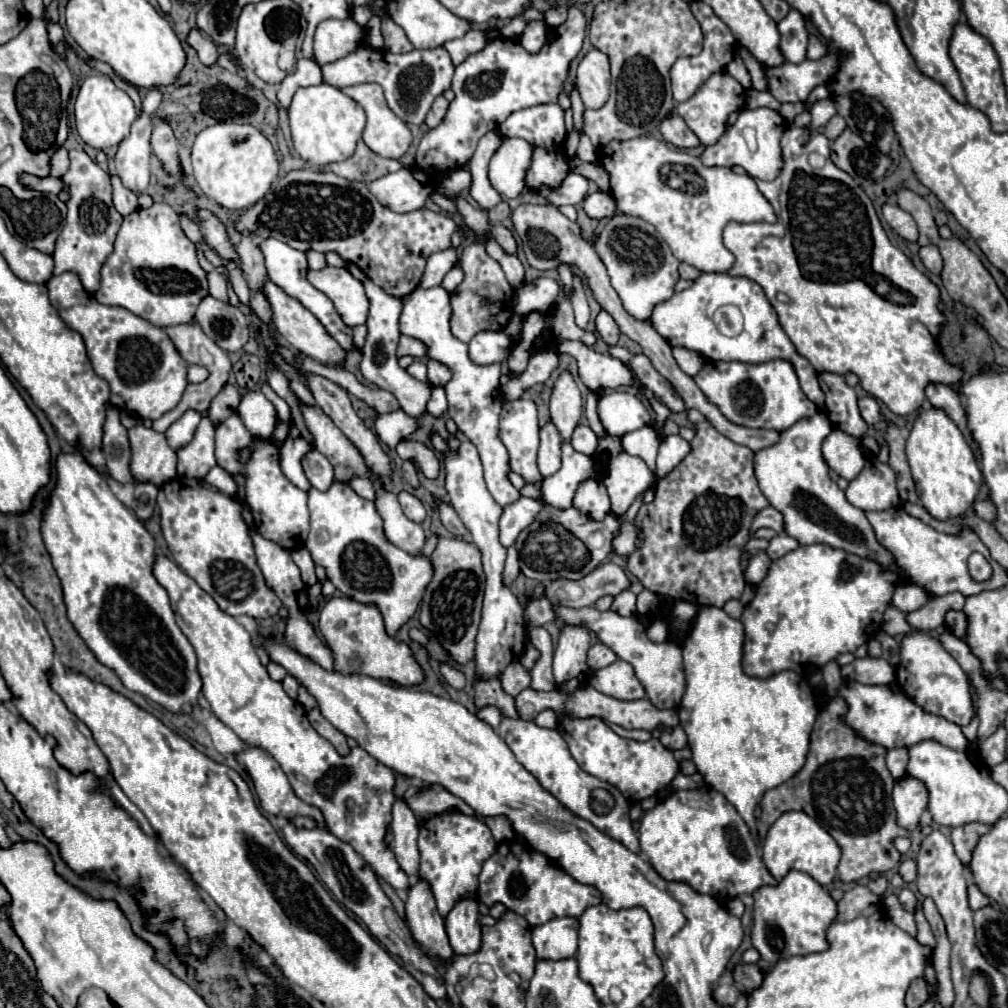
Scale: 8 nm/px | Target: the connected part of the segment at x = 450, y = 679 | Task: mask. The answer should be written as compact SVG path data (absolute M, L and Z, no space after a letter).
M446 664L446 666L442 668L442 676L446 678L446 682L448 682L452 688L456 688L456 690L462 690L462 688L464 688L464 674L462 674L458 668Z

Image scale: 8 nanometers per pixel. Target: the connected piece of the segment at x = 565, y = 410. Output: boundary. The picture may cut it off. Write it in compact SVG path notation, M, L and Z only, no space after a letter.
M568 372L560 374L560 378L554 384L550 398L550 414L552 414L552 424L560 432L562 442L570 442L572 432L582 416L582 398L576 382Z

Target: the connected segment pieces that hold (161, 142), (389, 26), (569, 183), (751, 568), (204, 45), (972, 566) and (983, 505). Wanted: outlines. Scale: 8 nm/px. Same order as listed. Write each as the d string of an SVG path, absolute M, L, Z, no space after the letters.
M164 118L154 120L154 130L152 130L150 144L152 144L154 154L164 164L164 170L170 172L170 174L176 174L184 180L184 170L182 170L180 158L178 158L178 142L172 134L172 128L168 126L168 122Z
M384 18L382 20L382 34L384 34L384 42L386 42L386 50L392 52L392 54L402 54L402 52L408 52L412 50L412 42L408 42L404 30L392 22L392 18Z
M570 172L560 188L556 188L556 190L540 188L538 192L554 206L562 206L562 204L576 206L588 194L588 180L584 176L580 176L580 174L576 174L576 172Z
M760 552L760 554L752 556L748 566L746 566L746 570L744 570L746 582L752 584L752 586L760 584L766 578L766 574L768 574L768 566L770 566L770 558L766 556L766 552Z
M192 28L190 32L188 32L188 38L186 38L186 42L198 52L198 58L202 60L202 62L206 62L206 64L212 64L212 62L216 62L216 56L218 56L218 48L214 46L214 42L212 40L208 40L198 28Z
M974 552L970 558L968 558L968 570L970 570L970 576L972 580L976 582L984 582L988 578L992 578L992 566L988 564L988 560L980 554L980 552Z
M984 500L984 502L974 502L974 512L976 512L980 518L988 520L988 522L992 522L992 520L996 518L996 510L994 510L992 502L988 502L988 500Z

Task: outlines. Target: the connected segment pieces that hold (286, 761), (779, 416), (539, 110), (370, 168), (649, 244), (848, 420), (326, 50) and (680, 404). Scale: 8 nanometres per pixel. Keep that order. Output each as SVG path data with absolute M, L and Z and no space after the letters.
M158 556L154 576L166 588L176 622L196 650L198 672L204 682L202 696L208 700L212 714L248 746L268 752L282 766L296 796L324 814L328 830L342 842L348 842L394 890L406 890L410 880L400 870L386 842L392 804L396 800L392 770L360 746L342 756L326 738L316 734L306 718L304 706L292 700L284 692L282 682L272 680L260 664L246 628L234 616L222 612L212 596L188 578L176 562Z
M708 360L694 376L694 382L730 422L748 428L786 430L800 418L808 418L818 412L818 406L802 392L796 370L788 360L770 360L762 364Z
M556 104L532 106L510 114L500 126L502 136L518 136L530 142L532 146L564 146L566 142L566 124L564 110Z
M358 140L356 152L346 158L344 162L332 162L324 164L322 172L334 172L346 180L358 180L358 182L372 182L380 176L386 176L390 172L396 172L404 168L400 160L388 160L378 154L374 154L362 140Z
M616 214L604 224L594 248L608 270L612 288L618 292L626 312L634 318L648 320L652 308L674 294L680 262L676 260L664 238L656 232L656 228L642 218Z
M820 372L818 382L826 388L824 390L824 406L830 422L844 430L846 434L852 434L856 438L862 438L862 434L868 430L868 424L862 420L856 404L856 392L850 388L840 374L832 372Z
M352 18L324 20L316 28L316 36L314 36L314 60L318 62L318 66L336 62L336 58L344 58L344 54L352 54L352 50L356 50L364 42L364 36L366 30L354 24Z
M614 344L608 346L608 354L612 354L614 358L628 362L628 366L634 370L636 378L648 388L652 390L656 396L660 396L660 400L672 410L672 412L686 412L688 408L684 406L684 400L680 398L680 394L674 390L674 386L652 366L652 362L648 362L648 356L644 354L632 354L630 350Z

